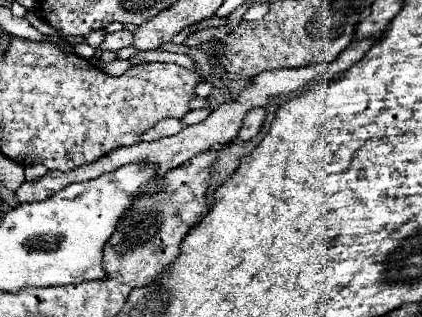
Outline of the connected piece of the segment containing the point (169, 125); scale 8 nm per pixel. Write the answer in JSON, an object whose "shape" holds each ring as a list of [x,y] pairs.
{"shape":[[[165,118],[159,124],[155,124],[153,130],[145,132],[143,140],[155,140],[155,138],[163,138],[163,136],[173,136],[179,134],[183,130],[183,122],[177,118]]]}

